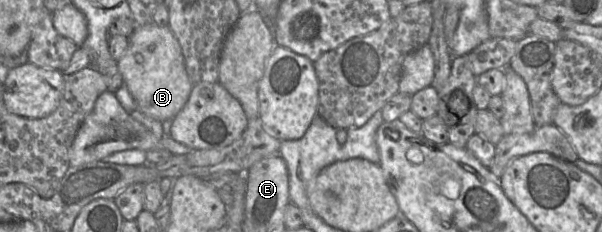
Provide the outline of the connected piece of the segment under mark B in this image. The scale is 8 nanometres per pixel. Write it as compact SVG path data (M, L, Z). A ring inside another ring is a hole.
M154 22L137 25L129 36L129 46L117 61L118 72L122 75L136 108L150 118L164 122L173 119L187 103L193 84L186 71L181 46L169 26L159 26Z

